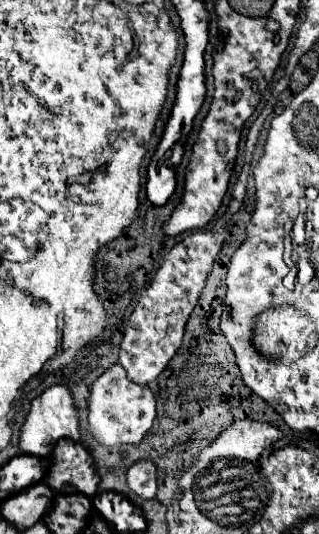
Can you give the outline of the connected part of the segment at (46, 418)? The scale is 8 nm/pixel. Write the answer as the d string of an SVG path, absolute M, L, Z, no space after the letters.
M54 385L32 401L30 413L22 425L20 449L22 449L22 453L28 453L28 455L48 457L50 451L54 449L54 443L58 443L58 439L74 439L74 441L82 439L74 397L72 397L70 389L64 385Z

